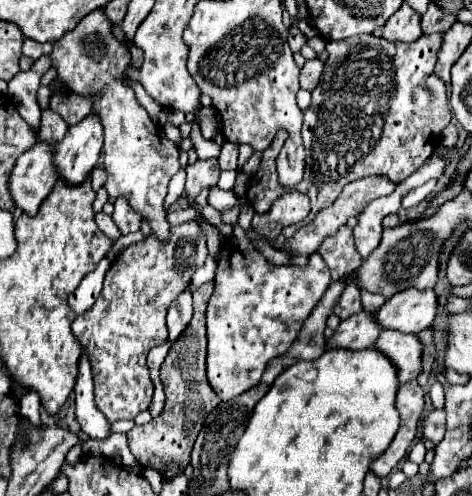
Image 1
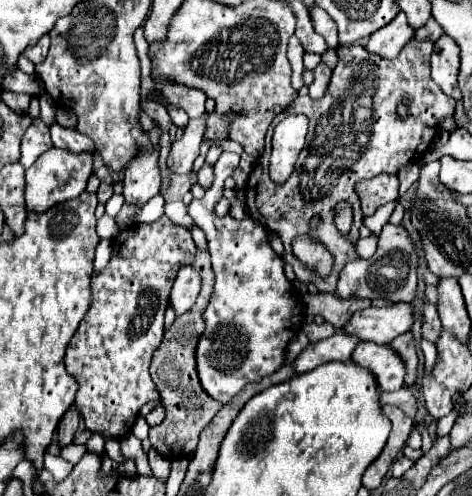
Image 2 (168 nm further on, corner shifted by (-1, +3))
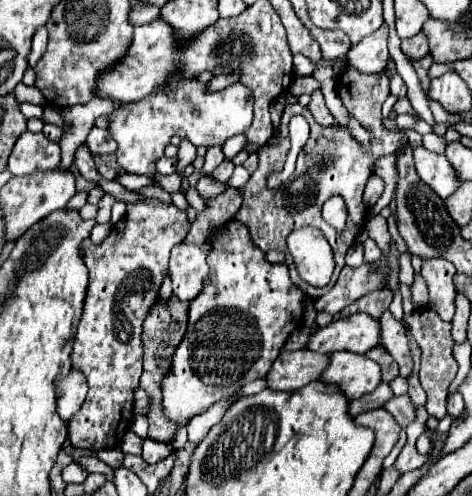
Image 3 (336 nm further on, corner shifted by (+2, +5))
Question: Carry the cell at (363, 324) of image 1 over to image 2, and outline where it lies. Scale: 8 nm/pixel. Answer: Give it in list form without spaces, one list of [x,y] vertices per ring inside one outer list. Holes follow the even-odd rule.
[[[337,329],[331,337],[317,343],[309,343],[305,347],[305,351],[295,359],[295,373],[311,371],[327,361],[349,361],[357,343],[359,337],[345,333],[343,329]]]

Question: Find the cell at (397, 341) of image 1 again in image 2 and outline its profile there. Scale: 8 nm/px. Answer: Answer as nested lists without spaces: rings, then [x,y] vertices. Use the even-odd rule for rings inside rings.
[[[361,341],[355,347],[351,361],[371,369],[379,381],[381,391],[397,391],[405,383],[405,363],[391,345]]]

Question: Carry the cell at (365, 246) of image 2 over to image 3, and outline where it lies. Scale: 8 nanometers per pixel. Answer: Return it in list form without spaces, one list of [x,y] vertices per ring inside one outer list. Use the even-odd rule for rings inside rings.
[[[350,247],[346,255],[346,265],[350,267],[360,267],[364,263],[364,251],[362,247]]]

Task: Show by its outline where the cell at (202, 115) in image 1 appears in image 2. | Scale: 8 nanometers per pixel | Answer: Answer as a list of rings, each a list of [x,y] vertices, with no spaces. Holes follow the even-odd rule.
[[[203,113],[199,119],[191,119],[183,137],[173,143],[169,159],[167,159],[171,173],[187,175],[193,169],[193,163],[199,155],[201,141],[205,135],[207,117],[209,117],[209,113]]]

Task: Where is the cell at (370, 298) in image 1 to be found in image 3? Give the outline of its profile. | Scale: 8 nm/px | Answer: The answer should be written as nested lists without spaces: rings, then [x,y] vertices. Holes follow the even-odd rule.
[[[389,309],[382,314],[380,323],[382,343],[386,345],[392,359],[398,363],[400,377],[408,377],[412,373],[412,355],[410,355],[410,347],[404,335],[403,325],[400,325]]]

